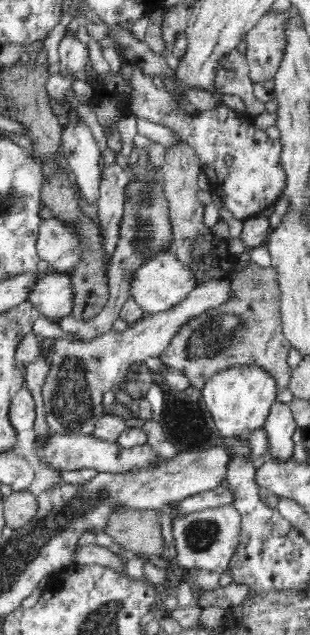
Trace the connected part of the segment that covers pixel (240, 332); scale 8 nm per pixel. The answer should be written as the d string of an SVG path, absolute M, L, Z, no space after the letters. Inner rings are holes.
M251 261L247 268L231 276L237 298L223 308L205 312L187 322L171 344L162 352L163 360L189 378L191 386L203 389L211 376L238 365L257 367L275 383L276 395L290 399L292 370L289 367L289 339L283 331L279 273L271 266L261 267Z

